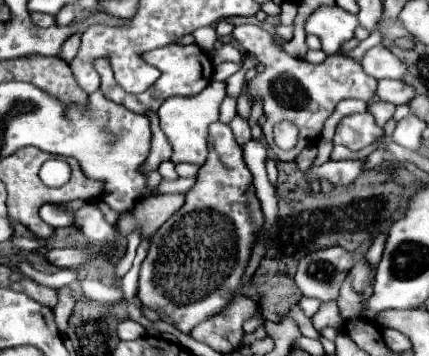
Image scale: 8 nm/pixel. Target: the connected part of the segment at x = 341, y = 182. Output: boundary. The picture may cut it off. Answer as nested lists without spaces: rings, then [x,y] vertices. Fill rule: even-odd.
[[[328,160],[322,166],[314,166],[306,172],[308,182],[328,180],[332,186],[348,186],[362,172],[362,160]]]

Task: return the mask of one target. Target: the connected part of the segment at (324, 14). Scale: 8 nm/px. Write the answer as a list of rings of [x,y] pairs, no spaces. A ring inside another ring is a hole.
[[[320,6],[306,18],[306,34],[316,34],[322,42],[322,50],[326,56],[336,54],[340,44],[354,36],[358,26],[358,18],[340,6]]]

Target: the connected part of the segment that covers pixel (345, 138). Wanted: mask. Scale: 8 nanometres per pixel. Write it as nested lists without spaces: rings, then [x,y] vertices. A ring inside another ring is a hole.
[[[370,112],[362,114],[350,114],[344,116],[334,134],[334,144],[342,144],[350,150],[362,150],[370,146],[374,140],[378,140],[384,134],[384,130],[376,124],[374,116]]]

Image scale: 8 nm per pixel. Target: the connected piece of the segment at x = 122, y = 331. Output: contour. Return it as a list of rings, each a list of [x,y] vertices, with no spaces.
[[[122,320],[122,324],[118,324],[116,334],[120,340],[134,340],[142,336],[142,326],[138,324],[130,324],[130,320]]]

